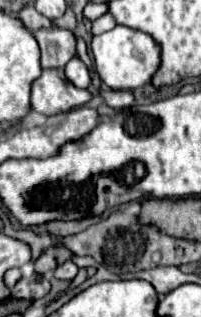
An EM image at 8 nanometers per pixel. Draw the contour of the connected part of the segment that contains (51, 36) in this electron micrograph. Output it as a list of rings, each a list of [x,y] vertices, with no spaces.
[[[41,28],[33,36],[41,48],[41,68],[63,68],[75,56],[75,36],[71,30]]]

